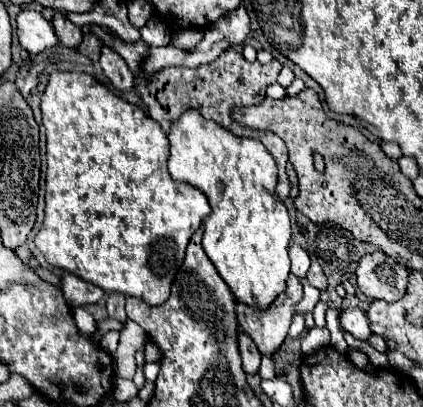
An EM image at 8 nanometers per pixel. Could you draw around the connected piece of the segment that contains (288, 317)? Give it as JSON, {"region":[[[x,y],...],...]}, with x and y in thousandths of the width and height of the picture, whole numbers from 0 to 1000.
{"region":[[[683,678],[678,713],[660,722],[655,742],[626,767],[589,762],[589,752],[570,752],[570,742],[556,747],[556,776],[560,796],[598,830],[617,870],[650,870],[664,840],[678,826],[678,811],[688,801],[697,752],[716,737],[716,703],[702,678]]]}

